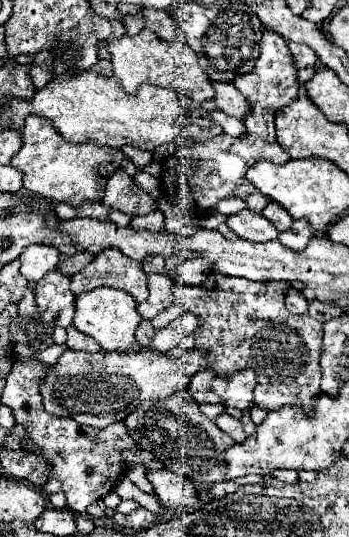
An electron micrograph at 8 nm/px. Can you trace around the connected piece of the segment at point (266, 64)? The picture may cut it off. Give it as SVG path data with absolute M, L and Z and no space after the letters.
M265 29L263 31L263 37L259 41L259 57L255 61L255 67L245 73L245 75L237 75L233 85L241 91L241 95L247 99L249 103L249 113L243 117L243 123L245 123L245 133L241 137L229 137L227 133L219 133L215 135L209 143L199 143L199 141L189 141L187 145L183 145L181 151L177 151L175 155L171 155L169 159L165 159L163 163L163 171L161 171L161 183L165 189L171 189L173 187L179 187L177 191L185 191L191 201L197 205L199 213L211 213L217 205L217 201L225 199L225 197L241 197L248 204L248 208L254 212L260 213L271 202L271 199L266 195L263 195L258 189L256 189L247 179L245 179L245 171L257 163L257 161L273 161L277 165L283 165L289 155L285 155L285 151L281 149L281 145L277 145L277 139L275 139L275 115L277 111L283 109L283 105L289 105L291 101L295 101L299 97L299 83L297 83L297 67L293 65L293 57L289 53L289 41L285 41L281 35Z

